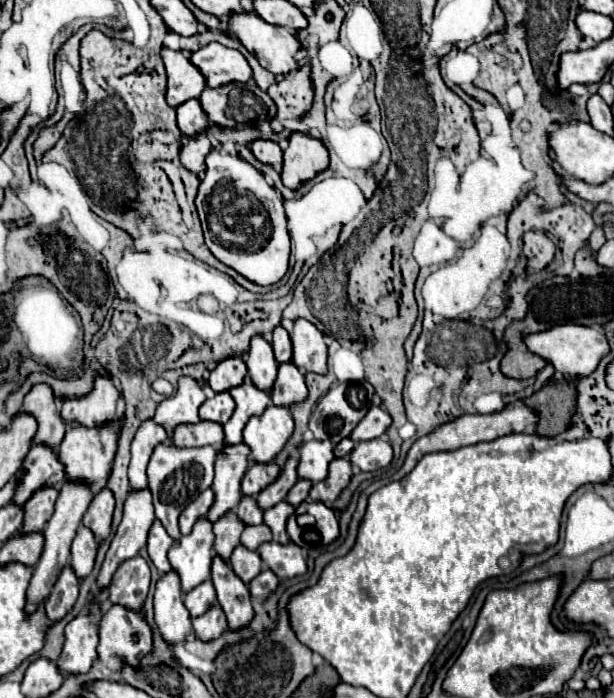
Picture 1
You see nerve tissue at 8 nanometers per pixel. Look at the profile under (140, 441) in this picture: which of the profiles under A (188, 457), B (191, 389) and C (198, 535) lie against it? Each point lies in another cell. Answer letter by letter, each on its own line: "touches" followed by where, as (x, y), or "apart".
A: touches (149, 460)
B: touches (163, 427)
C: apart

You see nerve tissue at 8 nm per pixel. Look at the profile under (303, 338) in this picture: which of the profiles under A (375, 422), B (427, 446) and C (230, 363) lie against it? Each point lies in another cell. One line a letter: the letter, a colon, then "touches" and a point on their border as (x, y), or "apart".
A: apart
B: apart
C: apart

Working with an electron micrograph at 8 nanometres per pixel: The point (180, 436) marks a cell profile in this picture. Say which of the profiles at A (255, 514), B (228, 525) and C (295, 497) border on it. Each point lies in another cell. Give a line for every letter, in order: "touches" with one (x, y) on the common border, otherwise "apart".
A: apart
B: apart
C: apart

